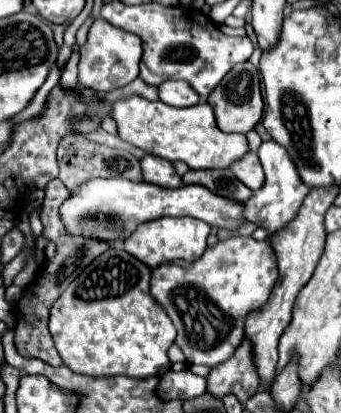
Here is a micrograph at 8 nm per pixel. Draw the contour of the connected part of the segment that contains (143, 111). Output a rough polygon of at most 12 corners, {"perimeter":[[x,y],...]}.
{"perimeter":[[118,99],[118,137],[190,169],[226,169],[246,135],[222,133],[208,103]]}

